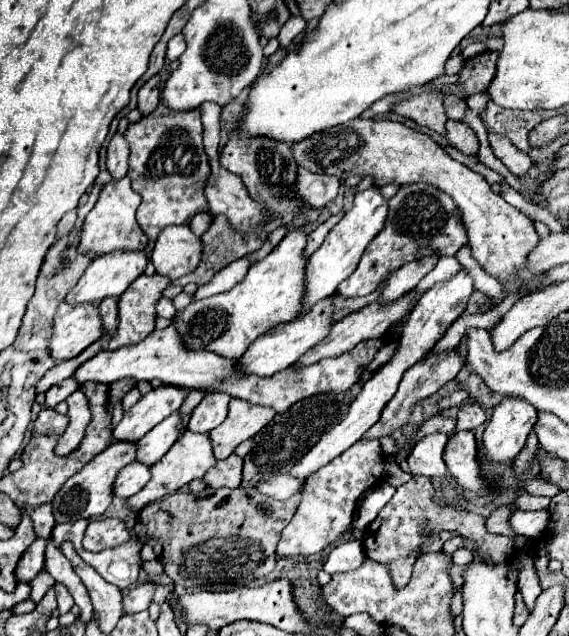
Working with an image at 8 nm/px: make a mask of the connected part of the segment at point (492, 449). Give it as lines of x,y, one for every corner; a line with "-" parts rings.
504,398
494,406
492,418
484,430
486,458
496,462
512,462
522,450
526,436
536,424
536,408
524,398

